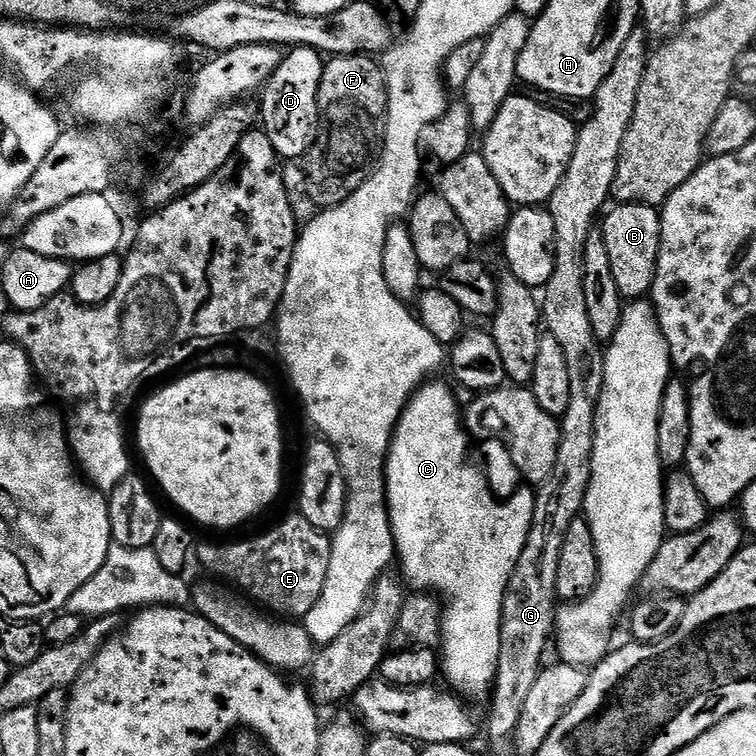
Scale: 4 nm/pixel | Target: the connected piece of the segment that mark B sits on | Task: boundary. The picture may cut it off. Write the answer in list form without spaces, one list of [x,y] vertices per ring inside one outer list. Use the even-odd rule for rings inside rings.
[[[621,204],[615,205],[616,209],[603,217],[604,241],[606,251],[610,253],[610,270],[614,270],[614,282],[618,282],[618,290],[625,301],[631,302],[647,297],[652,291],[652,283],[656,277],[656,263],[660,249],[660,214],[651,204]]]

